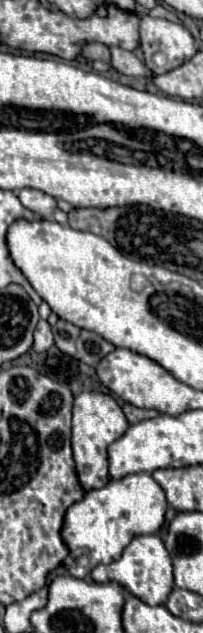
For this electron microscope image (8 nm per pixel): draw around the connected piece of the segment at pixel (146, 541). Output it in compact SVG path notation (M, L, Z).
M139 535L139 537L135 537L125 547L123 555L117 561L113 561L109 565L99 563L91 571L91 577L97 583L117 581L119 585L125 587L125 591L129 591L131 595L139 597L143 603L149 603L149 605L163 605L165 599L169 597L169 593L175 587L175 583L173 583L173 563L169 559L169 553L165 551L163 541L157 535Z

